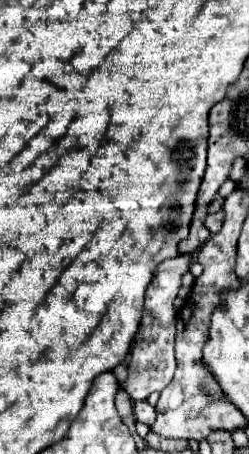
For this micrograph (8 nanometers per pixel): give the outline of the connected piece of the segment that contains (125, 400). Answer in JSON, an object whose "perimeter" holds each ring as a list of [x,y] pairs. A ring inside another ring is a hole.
{"perimeter":[[[124,389],[118,391],[116,395],[116,409],[120,413],[120,417],[124,419],[124,423],[134,431],[134,413],[132,413],[132,399],[126,395]]]}

